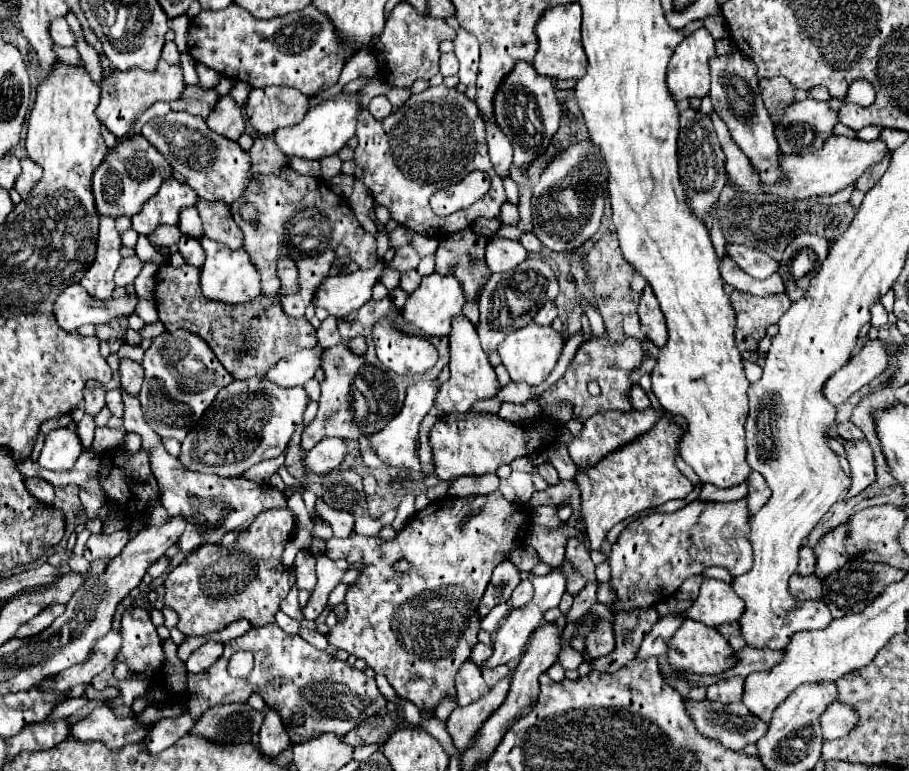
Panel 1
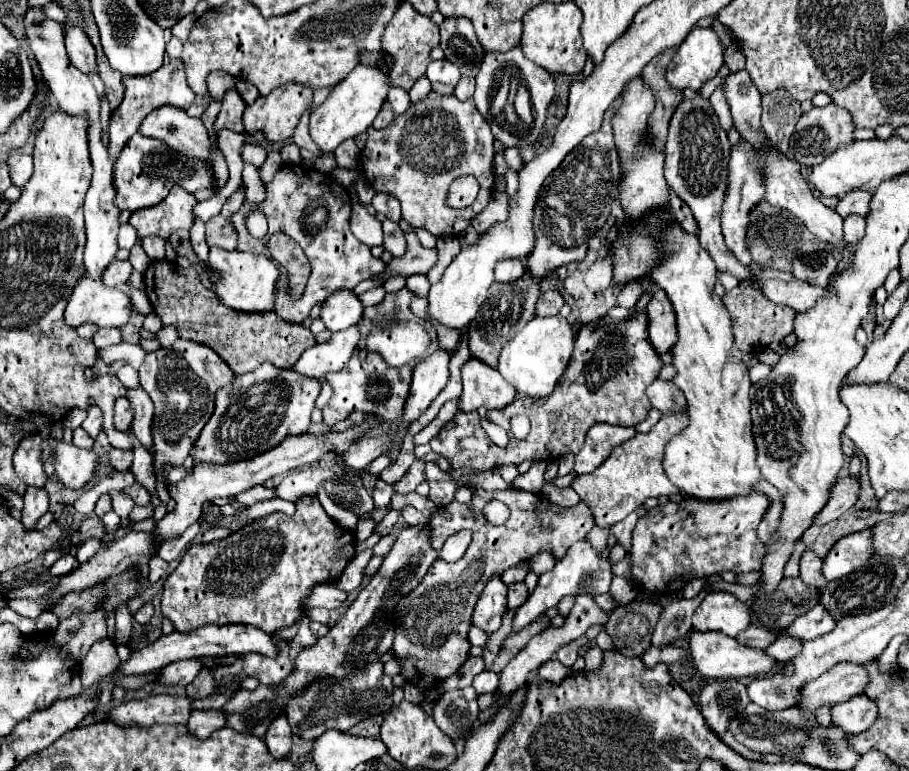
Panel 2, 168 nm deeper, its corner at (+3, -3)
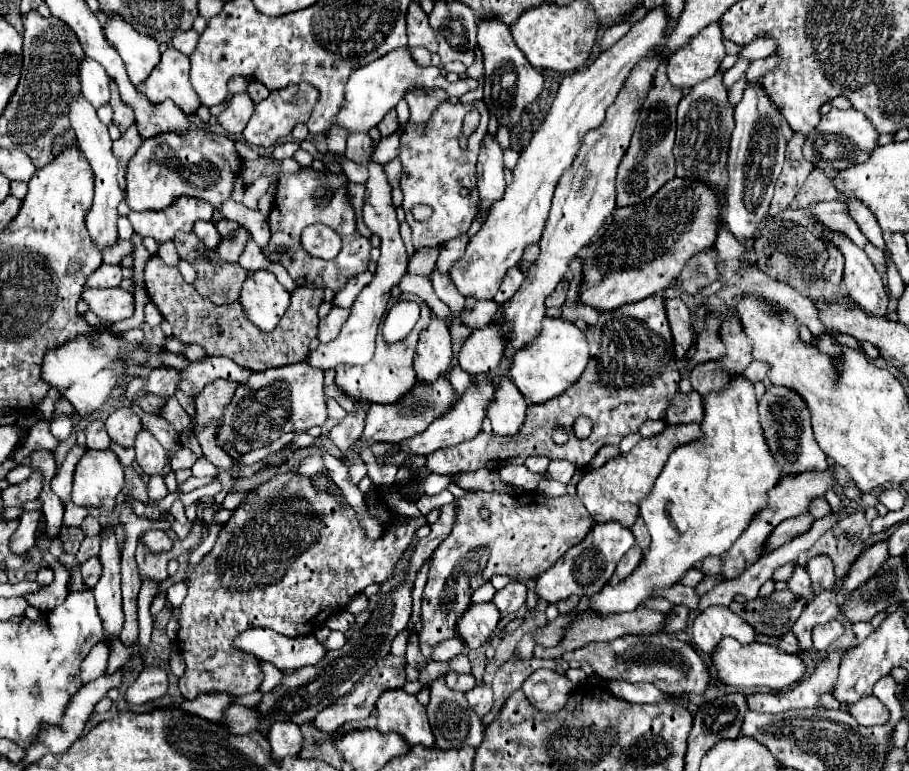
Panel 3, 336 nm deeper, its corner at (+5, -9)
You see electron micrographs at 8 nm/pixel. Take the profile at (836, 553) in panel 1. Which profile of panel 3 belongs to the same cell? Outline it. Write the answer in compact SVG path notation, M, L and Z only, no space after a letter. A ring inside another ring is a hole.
M879 541L879 543L871 545L871 547L867 547L863 551L863 555L853 563L847 579L843 581L843 591L851 593L853 589L857 589L865 581L869 581L869 577L873 577L873 573L877 573L877 569L881 569L881 565L887 559L889 559L887 541Z

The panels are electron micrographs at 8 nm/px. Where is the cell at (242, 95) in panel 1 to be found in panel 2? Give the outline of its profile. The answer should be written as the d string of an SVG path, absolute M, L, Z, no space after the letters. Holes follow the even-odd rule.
M239 79L237 81L237 85L235 85L235 89L239 91L239 95L243 97L243 101L247 103L247 105L251 105L257 97L259 97L259 91L257 91L257 87L253 85L253 83L249 83L249 81L243 81L243 79Z

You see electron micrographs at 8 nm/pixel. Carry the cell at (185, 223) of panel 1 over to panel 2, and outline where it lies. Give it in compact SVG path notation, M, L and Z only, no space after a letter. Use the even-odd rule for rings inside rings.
M223 187L223 189L221 189L221 193L219 193L219 195L215 195L213 199L207 199L207 201L197 203L197 205L195 205L195 211L193 211L195 219L199 219L199 221L207 223L211 217L219 215L219 211L221 211L223 203L227 201L227 197L229 197L229 193L227 193L227 191L225 191L225 187Z

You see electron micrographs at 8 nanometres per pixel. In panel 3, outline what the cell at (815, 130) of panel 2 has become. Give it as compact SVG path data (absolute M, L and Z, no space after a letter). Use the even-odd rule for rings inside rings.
M833 109L831 113L823 115L817 131L805 139L803 155L809 161L813 161L813 165L819 169L833 167L833 169L841 171L841 169L847 169L849 165L865 163L869 159L869 155L873 153L873 149L879 145L877 141L879 141L877 129L873 129L873 125L869 123L869 119L863 113L859 113L855 109L847 109L847 111Z

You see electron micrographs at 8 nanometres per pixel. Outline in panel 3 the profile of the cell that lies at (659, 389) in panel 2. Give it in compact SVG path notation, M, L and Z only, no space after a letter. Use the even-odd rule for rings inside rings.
M691 391L689 395L677 393L677 397L673 397L667 413L665 413L665 421L667 423L701 423L703 421L703 397L697 391Z

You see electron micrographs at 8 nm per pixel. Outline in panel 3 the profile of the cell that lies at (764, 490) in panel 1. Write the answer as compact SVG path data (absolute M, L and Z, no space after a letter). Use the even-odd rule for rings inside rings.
M801 565L795 567L795 573L793 573L793 577L787 581L787 585L789 585L789 589L793 589L795 593L799 593L799 595L805 597L807 601L811 601L811 597L813 597L813 587L811 587L811 581L809 581L809 573L807 573Z

